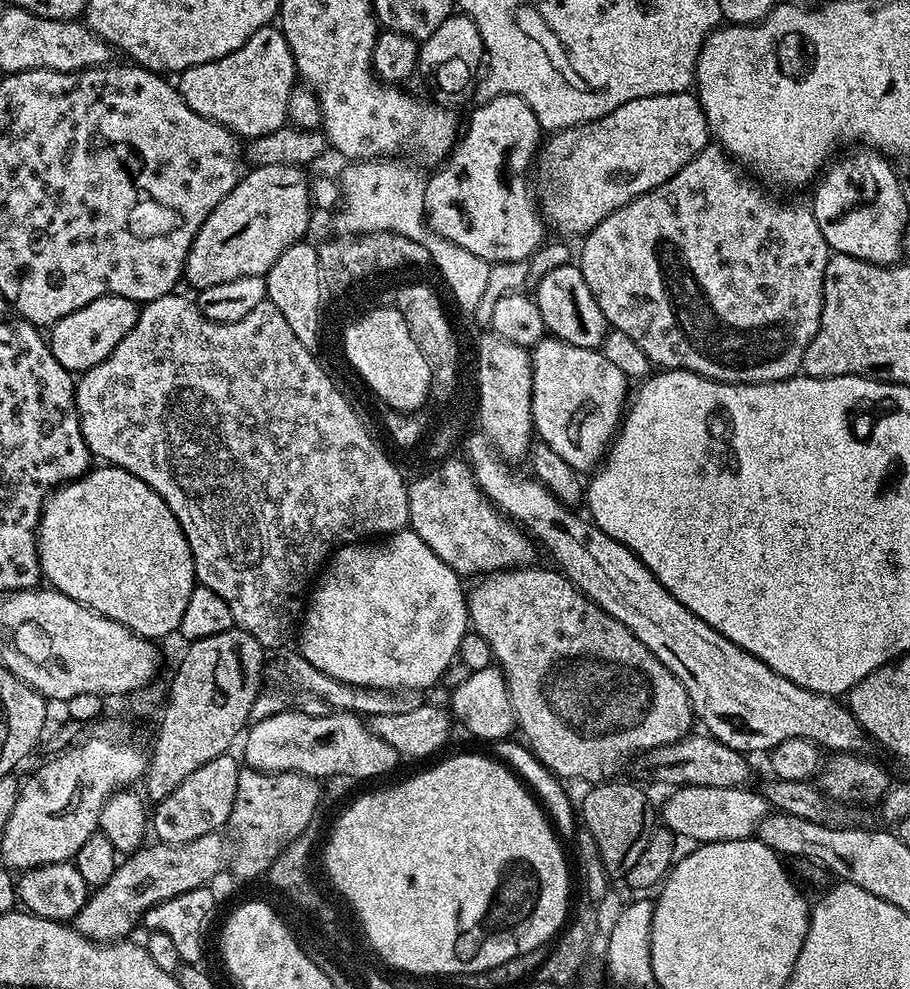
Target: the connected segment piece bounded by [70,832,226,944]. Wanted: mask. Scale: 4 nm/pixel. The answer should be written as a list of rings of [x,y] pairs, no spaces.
[[[211,832],[185,844],[152,842],[150,846],[141,846],[125,855],[107,882],[89,895],[80,913],[70,921],[72,927],[98,944],[114,944],[131,937],[136,924],[138,928],[146,913],[156,904],[165,904],[168,900],[211,885],[211,880],[223,868],[225,871],[226,852],[224,856],[224,844],[220,838],[220,832]]]

